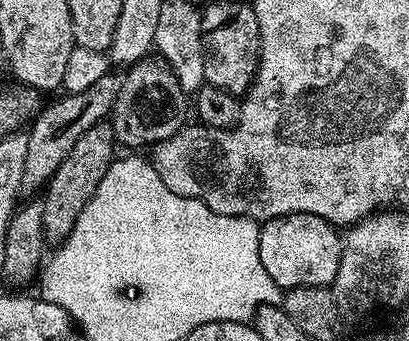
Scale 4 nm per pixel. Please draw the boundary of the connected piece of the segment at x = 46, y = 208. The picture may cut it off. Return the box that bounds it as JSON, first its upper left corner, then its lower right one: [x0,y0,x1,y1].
[41,122,115,245]

